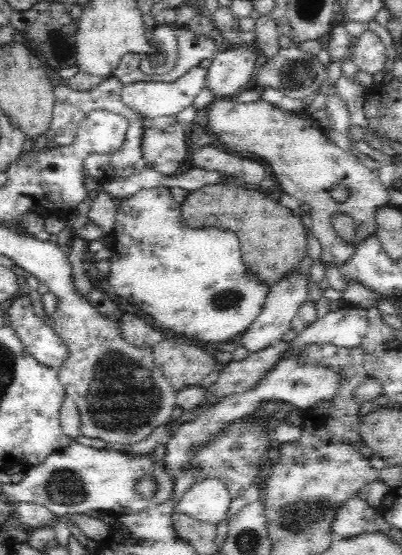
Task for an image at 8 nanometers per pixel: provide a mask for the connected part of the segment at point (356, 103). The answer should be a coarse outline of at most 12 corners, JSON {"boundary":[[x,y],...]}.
{"boundary":[[343,74],[335,82],[350,122],[373,134],[365,117],[366,90]]}

